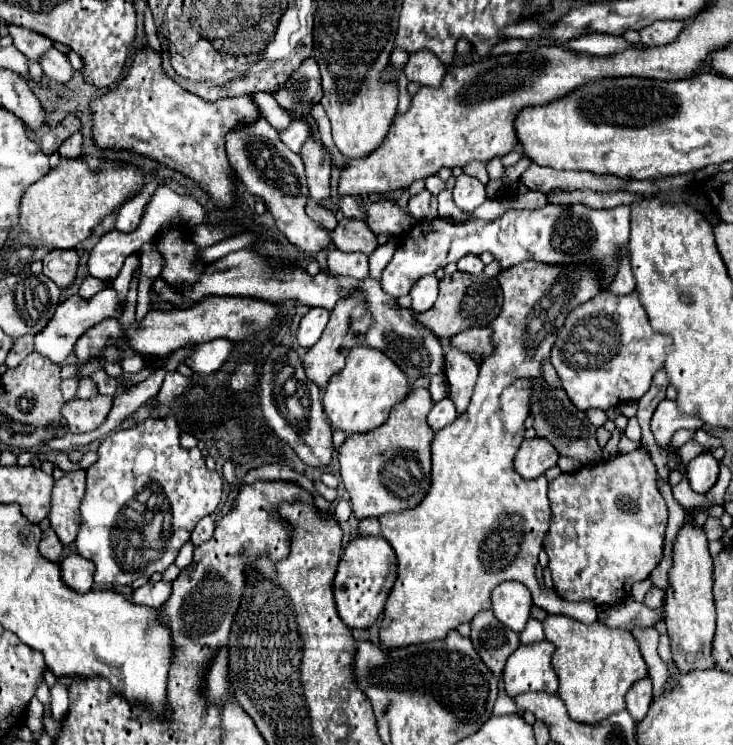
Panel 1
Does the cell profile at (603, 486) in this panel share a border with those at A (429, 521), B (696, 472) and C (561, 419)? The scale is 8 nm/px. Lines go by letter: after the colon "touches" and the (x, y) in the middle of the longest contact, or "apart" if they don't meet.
A: touches (548, 524)
B: apart
C: touches (593, 463)

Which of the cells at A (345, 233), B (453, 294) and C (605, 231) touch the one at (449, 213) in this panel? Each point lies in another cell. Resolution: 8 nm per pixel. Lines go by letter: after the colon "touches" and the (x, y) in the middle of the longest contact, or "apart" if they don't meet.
A: apart
B: apart
C: touches (455, 223)

